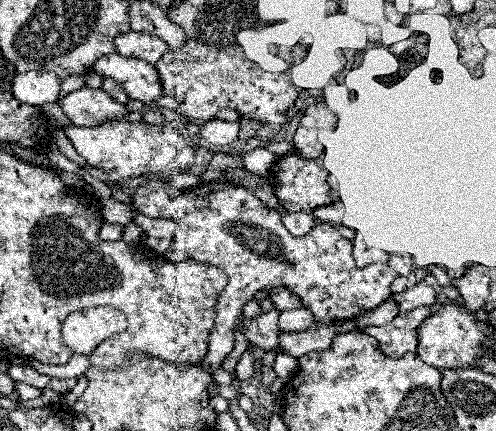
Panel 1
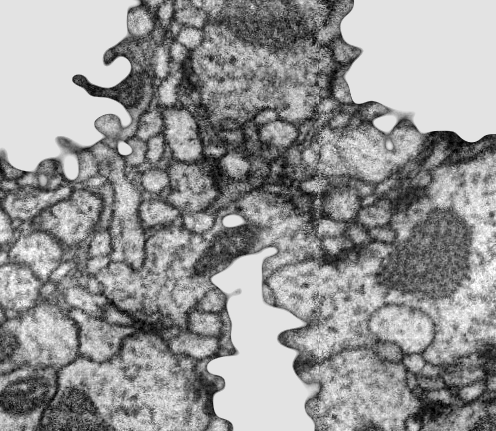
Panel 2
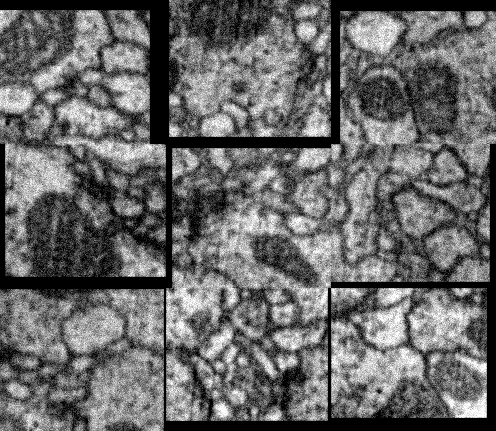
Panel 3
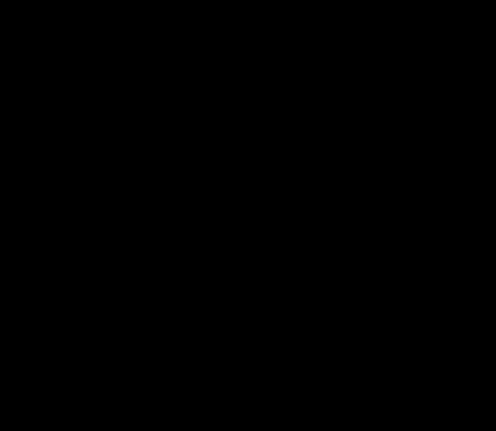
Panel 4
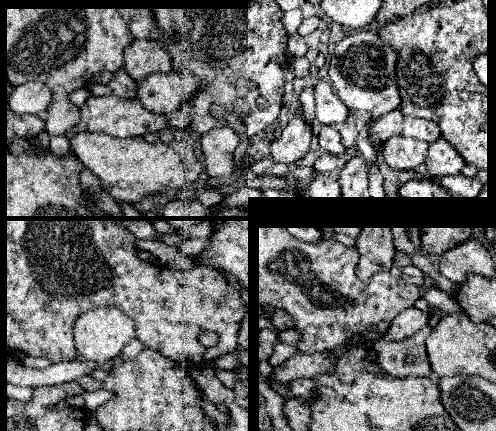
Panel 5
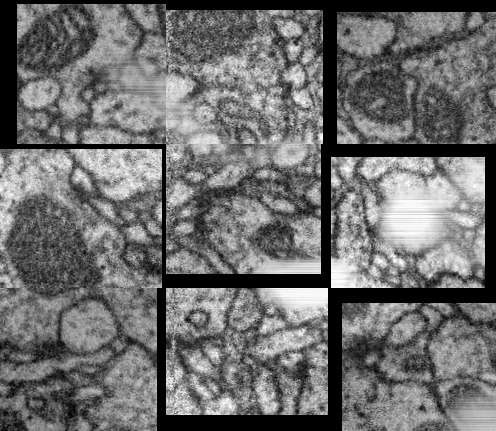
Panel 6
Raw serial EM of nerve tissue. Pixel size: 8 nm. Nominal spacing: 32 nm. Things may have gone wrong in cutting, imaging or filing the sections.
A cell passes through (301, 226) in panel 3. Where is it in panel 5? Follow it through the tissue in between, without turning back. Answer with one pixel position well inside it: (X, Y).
(302, 232)

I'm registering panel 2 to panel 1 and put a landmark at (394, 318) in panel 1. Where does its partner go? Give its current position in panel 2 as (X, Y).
(101, 318)

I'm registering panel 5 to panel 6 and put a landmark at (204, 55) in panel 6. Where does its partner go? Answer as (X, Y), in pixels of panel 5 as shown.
(219, 53)

